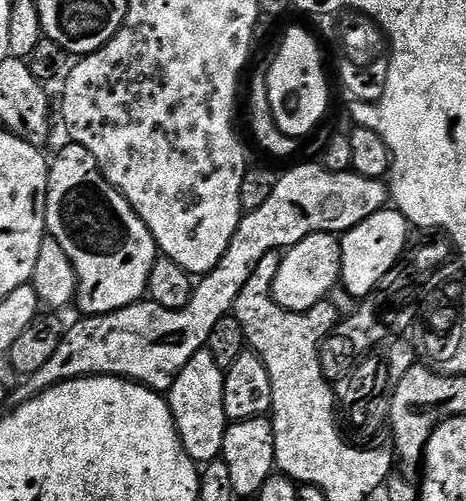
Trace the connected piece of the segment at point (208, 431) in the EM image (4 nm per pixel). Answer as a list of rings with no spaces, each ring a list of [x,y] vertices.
[[[207,348],[200,349],[175,379],[166,395],[179,431],[183,449],[197,465],[207,465],[217,460],[224,449],[228,420],[225,415],[224,375]]]

